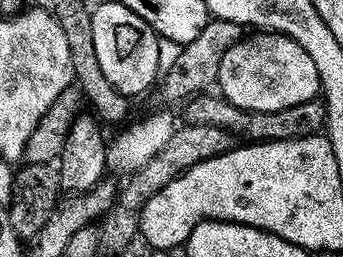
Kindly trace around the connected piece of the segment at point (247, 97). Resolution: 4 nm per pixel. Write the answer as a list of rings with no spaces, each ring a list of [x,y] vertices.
[[[257,33],[254,36],[254,39],[242,38],[227,53],[227,57],[223,57],[217,83],[221,87],[220,94],[226,101],[244,111],[275,113],[291,109],[295,105],[303,105],[322,94],[319,69],[315,69],[315,61],[311,61],[309,54],[294,39],[276,33]]]

